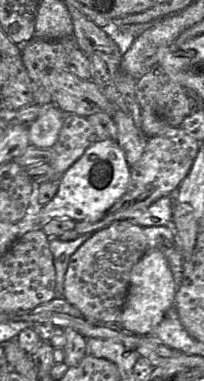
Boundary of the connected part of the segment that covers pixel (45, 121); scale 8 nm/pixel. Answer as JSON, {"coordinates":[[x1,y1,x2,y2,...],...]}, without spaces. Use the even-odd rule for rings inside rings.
{"coordinates":[[50,105,27,127,30,145,40,149,51,148,58,139,65,115,56,105]]}

